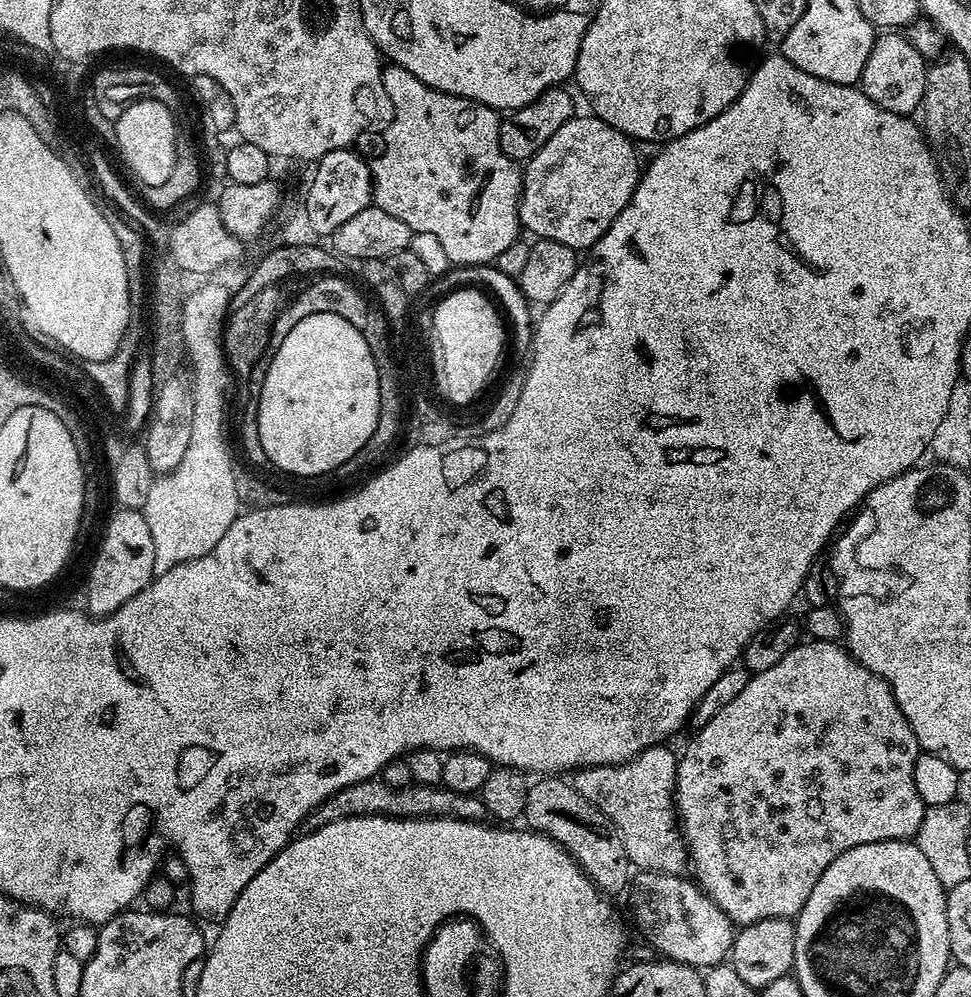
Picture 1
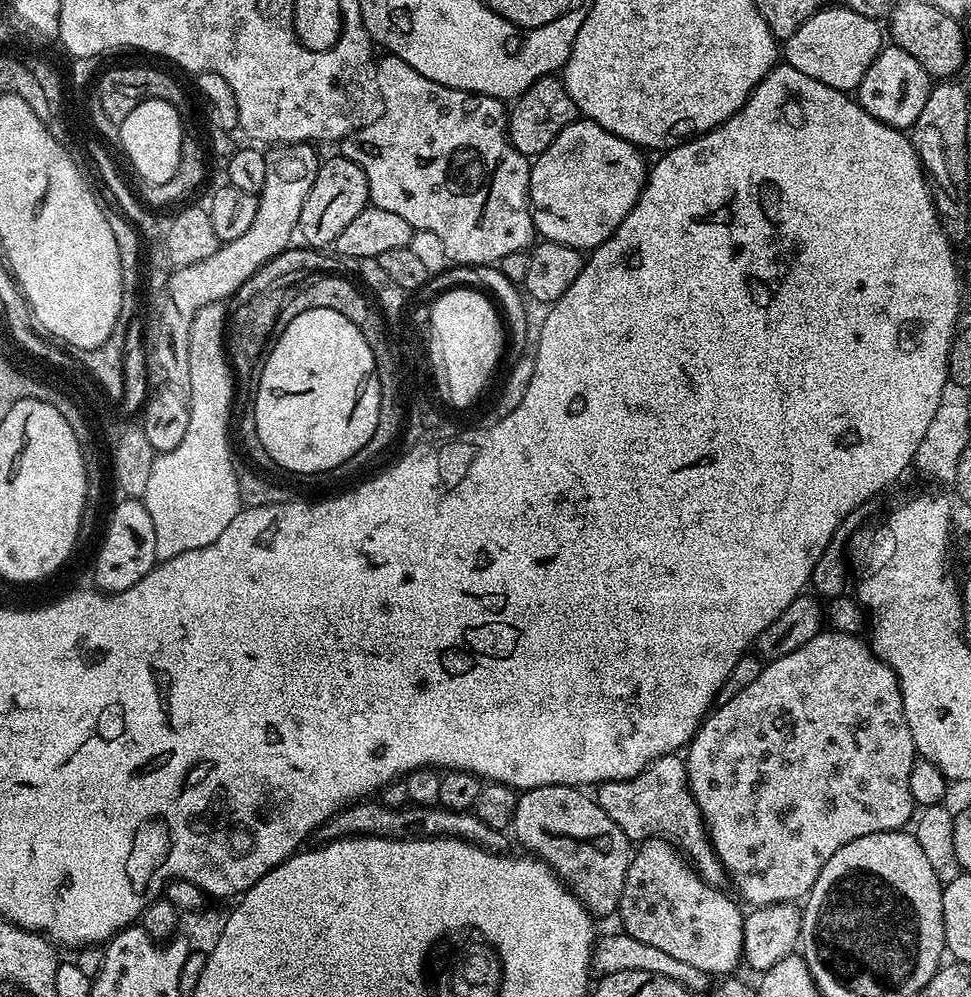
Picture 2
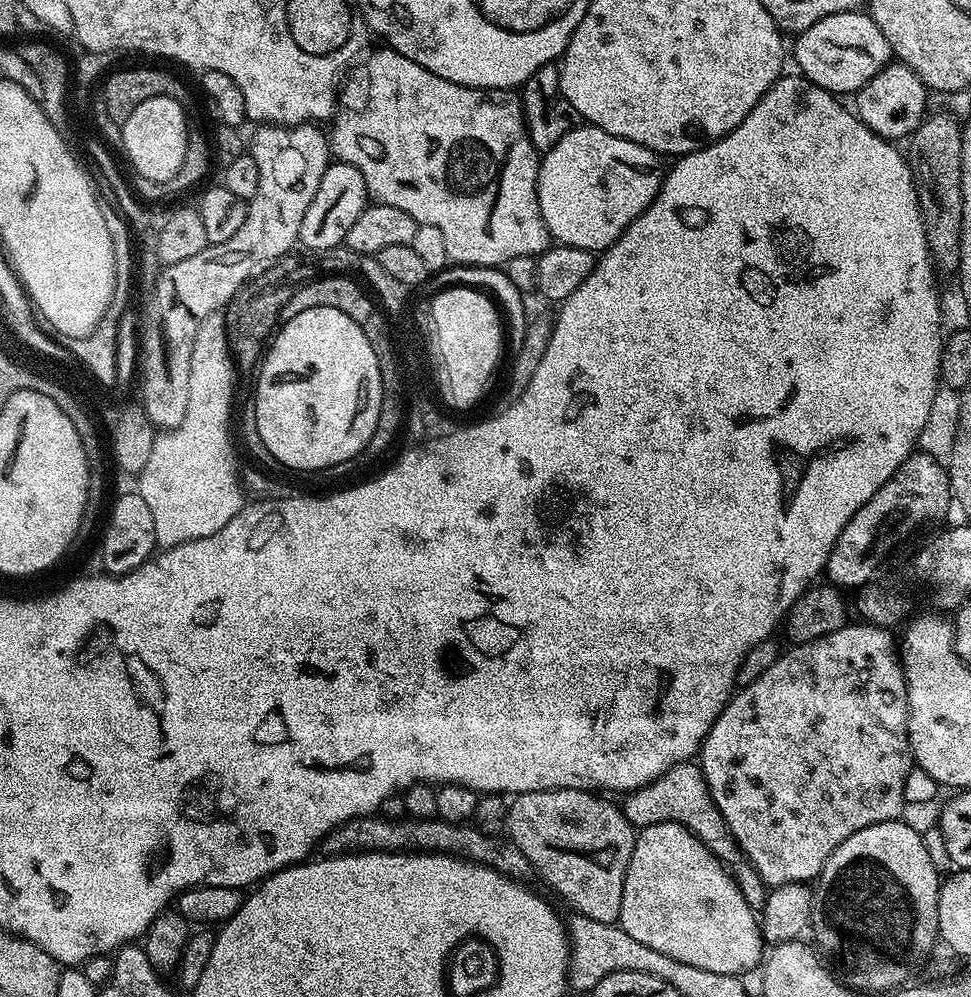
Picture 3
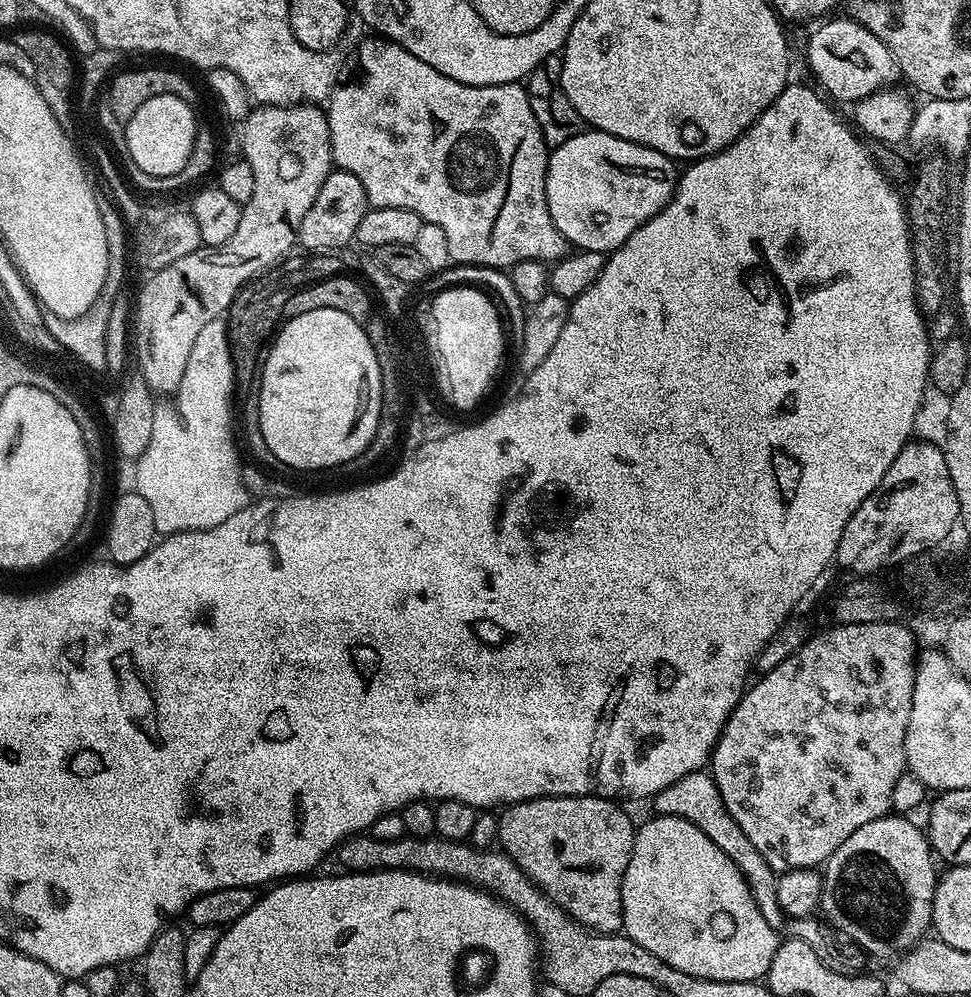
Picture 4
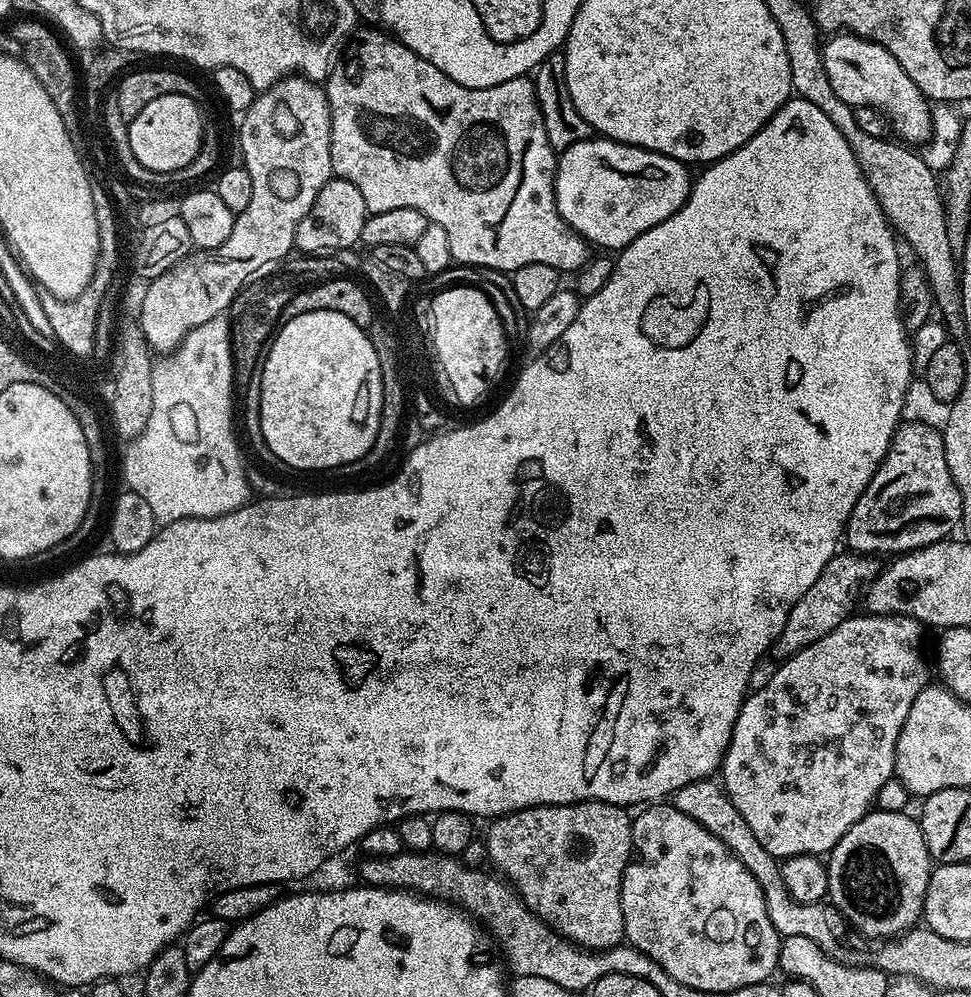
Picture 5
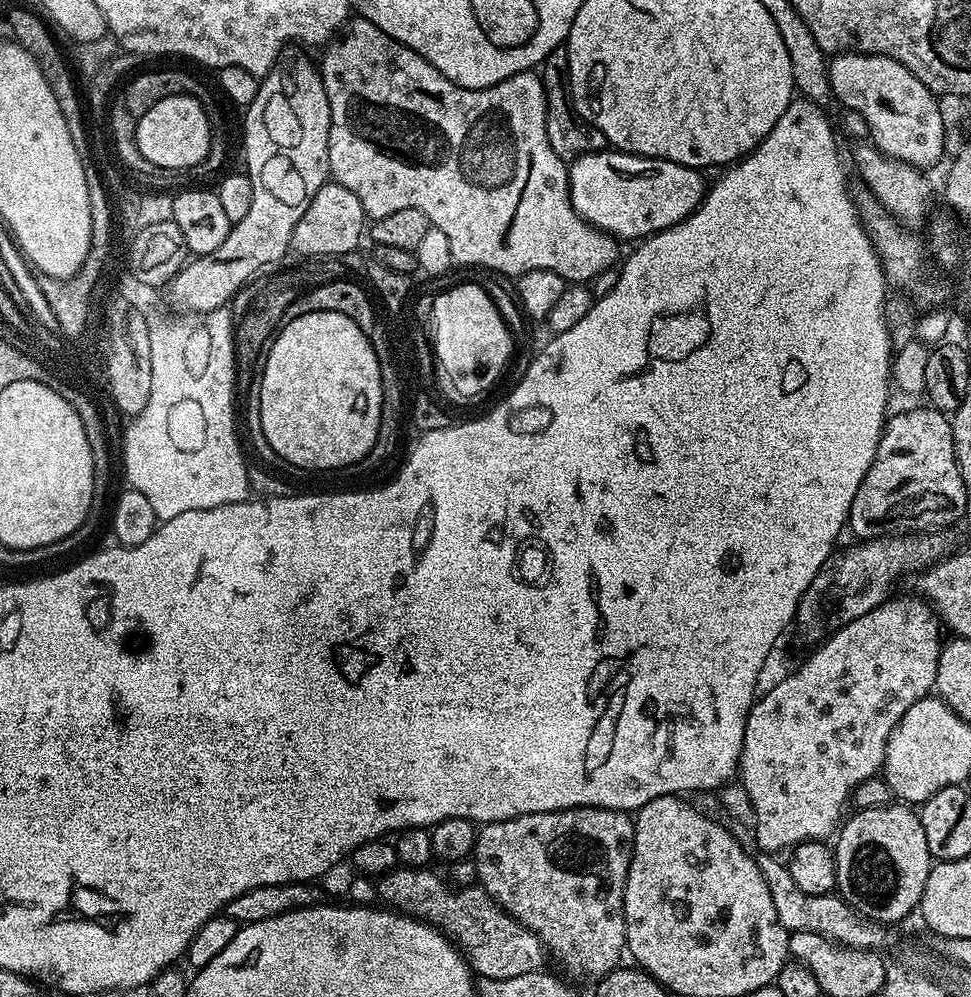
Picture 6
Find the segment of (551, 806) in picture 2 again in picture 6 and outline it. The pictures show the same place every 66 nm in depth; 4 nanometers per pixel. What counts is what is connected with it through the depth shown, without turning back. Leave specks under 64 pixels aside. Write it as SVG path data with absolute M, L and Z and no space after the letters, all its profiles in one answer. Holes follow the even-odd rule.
M563 808L553 812L539 812L538 814L522 814L518 818L510 818L502 822L485 824L476 833L476 879L479 887L488 893L495 904L500 905L505 912L509 912L517 922L526 926L536 937L544 943L545 953L552 956L576 980L595 981L601 976L616 971L621 963L620 955L626 952L626 926L624 925L624 891L628 867L632 861L632 843L636 825L633 817L627 812L610 810L609 808Z

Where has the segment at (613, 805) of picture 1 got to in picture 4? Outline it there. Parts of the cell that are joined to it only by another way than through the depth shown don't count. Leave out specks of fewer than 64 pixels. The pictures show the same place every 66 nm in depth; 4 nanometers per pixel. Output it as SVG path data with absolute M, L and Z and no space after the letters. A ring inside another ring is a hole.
M711 771L691 772L686 774L686 778L678 778L674 786L666 786L666 790L662 790L654 797L654 804L656 804L655 811L659 815L677 816L686 818L686 822L694 822L694 826L698 826L698 830L702 830L702 834L706 834L706 838L710 838L710 842L714 842L718 850L722 850L722 854L726 854L726 858L730 858L730 862L738 866L738 870L750 886L758 910L762 910L762 918L766 918L766 922L770 922L772 928L783 929L786 917L778 906L778 886L776 885L778 874L768 865L766 858L758 854L754 842L746 838L742 826L734 822L730 810L726 810L726 802L722 802L722 794L718 794L718 786L714 782Z

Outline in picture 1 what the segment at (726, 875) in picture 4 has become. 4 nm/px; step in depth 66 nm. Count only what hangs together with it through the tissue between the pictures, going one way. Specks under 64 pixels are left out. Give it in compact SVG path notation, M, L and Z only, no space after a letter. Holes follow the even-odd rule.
M640 872L637 877L634 880L636 893L632 896L632 912L636 915L637 926L648 935L647 943L661 957L676 960L679 964L689 964L697 970L707 970L729 959L734 925L728 915L701 890L699 884L691 879L684 880L683 875L667 876L665 872Z

